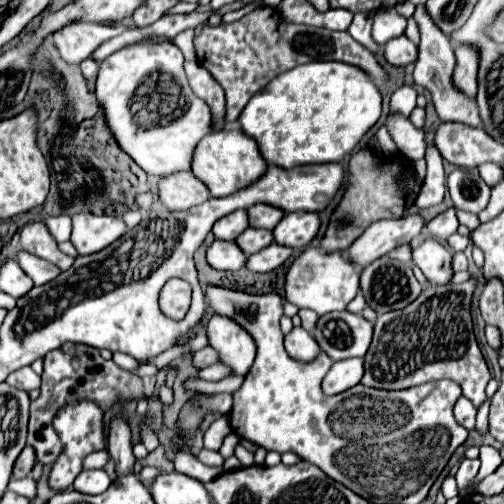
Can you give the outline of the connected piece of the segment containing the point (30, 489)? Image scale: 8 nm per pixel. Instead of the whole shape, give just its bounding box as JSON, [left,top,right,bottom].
[8,476,36,498]

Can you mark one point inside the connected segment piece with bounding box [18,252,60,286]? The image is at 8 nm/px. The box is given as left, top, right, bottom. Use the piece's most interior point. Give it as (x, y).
(40, 271)

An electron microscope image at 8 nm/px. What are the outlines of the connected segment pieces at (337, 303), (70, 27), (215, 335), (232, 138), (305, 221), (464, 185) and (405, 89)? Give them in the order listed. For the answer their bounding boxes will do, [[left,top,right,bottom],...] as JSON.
[[286,248,360,316],[52,20,126,64],[208,314,256,374],[192,128,266,196],[272,212,320,250],[448,168,490,214],[390,86,418,116]]

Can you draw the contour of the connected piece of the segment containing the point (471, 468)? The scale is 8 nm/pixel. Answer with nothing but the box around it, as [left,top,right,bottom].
[456,460,480,496]

